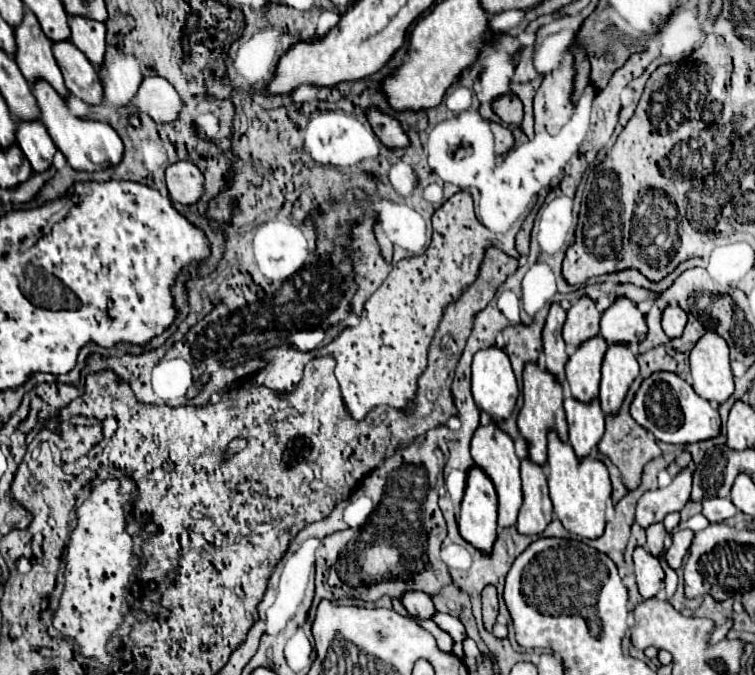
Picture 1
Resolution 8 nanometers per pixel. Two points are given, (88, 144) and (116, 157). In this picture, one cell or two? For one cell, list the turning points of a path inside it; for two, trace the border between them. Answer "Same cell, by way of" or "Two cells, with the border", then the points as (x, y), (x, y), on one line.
Same cell, by way of (99, 131)

